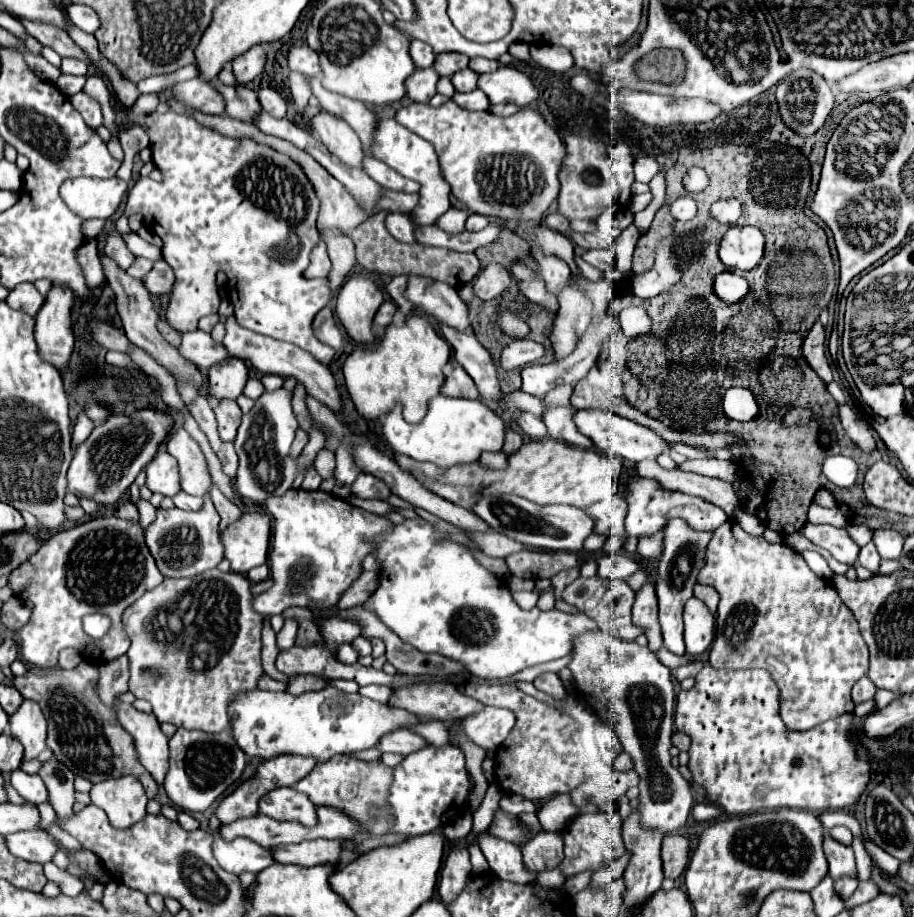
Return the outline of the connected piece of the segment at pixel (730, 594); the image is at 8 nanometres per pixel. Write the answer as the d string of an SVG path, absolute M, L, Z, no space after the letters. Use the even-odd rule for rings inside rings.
M729 519L729 521L725 521L725 525L721 525L719 529L715 529L713 539L711 539L711 543L707 547L707 563L701 569L697 581L715 587L719 591L719 595L721 595L719 609L717 609L717 633L715 633L713 647L709 651L709 663L711 663L711 667L715 667L715 669L753 669L753 667L763 667L763 669L773 671L771 675L773 675L775 683L781 689L781 717L783 717L785 725L789 729L795 729L795 731L811 729L811 727L823 723L823 721L829 721L833 717L839 717L843 713L851 713L853 711L855 705L851 701L851 687L855 685L857 679L865 677L867 671L869 671L869 649L867 649L867 645L865 645L865 641L863 641L863 637L859 633L859 625L857 625L853 613L837 597L837 591L831 585L831 581L815 575L809 569L809 565L805 563L805 559L797 551L789 549L785 543L767 543L763 537L753 537L753 535L745 533L735 521Z

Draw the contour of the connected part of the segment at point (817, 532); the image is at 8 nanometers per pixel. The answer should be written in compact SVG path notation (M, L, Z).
M805 523L801 533L815 543L817 547L827 549L837 561L847 563L847 565L855 565L857 563L857 553L859 547L857 543L847 535L845 529L837 529L833 525L813 525L813 523Z

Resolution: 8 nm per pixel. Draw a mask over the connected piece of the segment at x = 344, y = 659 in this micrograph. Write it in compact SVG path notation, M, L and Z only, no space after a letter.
M341 645L339 651L337 651L337 659L339 659L341 663L347 663L347 665L349 665L349 663L355 663L357 657L359 657L359 655L357 655L357 651L355 651L351 645Z

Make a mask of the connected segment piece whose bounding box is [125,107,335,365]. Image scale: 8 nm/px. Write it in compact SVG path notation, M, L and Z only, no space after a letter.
M127 107L125 115L129 121L141 125L147 131L151 139L153 163L163 173L161 183L144 177L137 180L129 191L125 215L143 215L145 227L163 239L163 259L177 273L177 281L167 307L167 323L177 331L195 331L197 321L205 317L205 299L219 299L219 295L215 295L215 273L227 271L233 285L233 301L237 301L235 319L241 327L293 343L309 351L319 363L329 365L335 351L315 337L313 319L329 303L331 287L327 279L303 277L303 271L309 265L309 253L319 241L315 225L319 199L301 165L297 165L297 161L293 161L291 157L277 153L269 145L255 143L253 139L221 135L219 131L197 123L193 117L177 115L173 111L165 115L159 115L155 111L141 119L133 119Z

